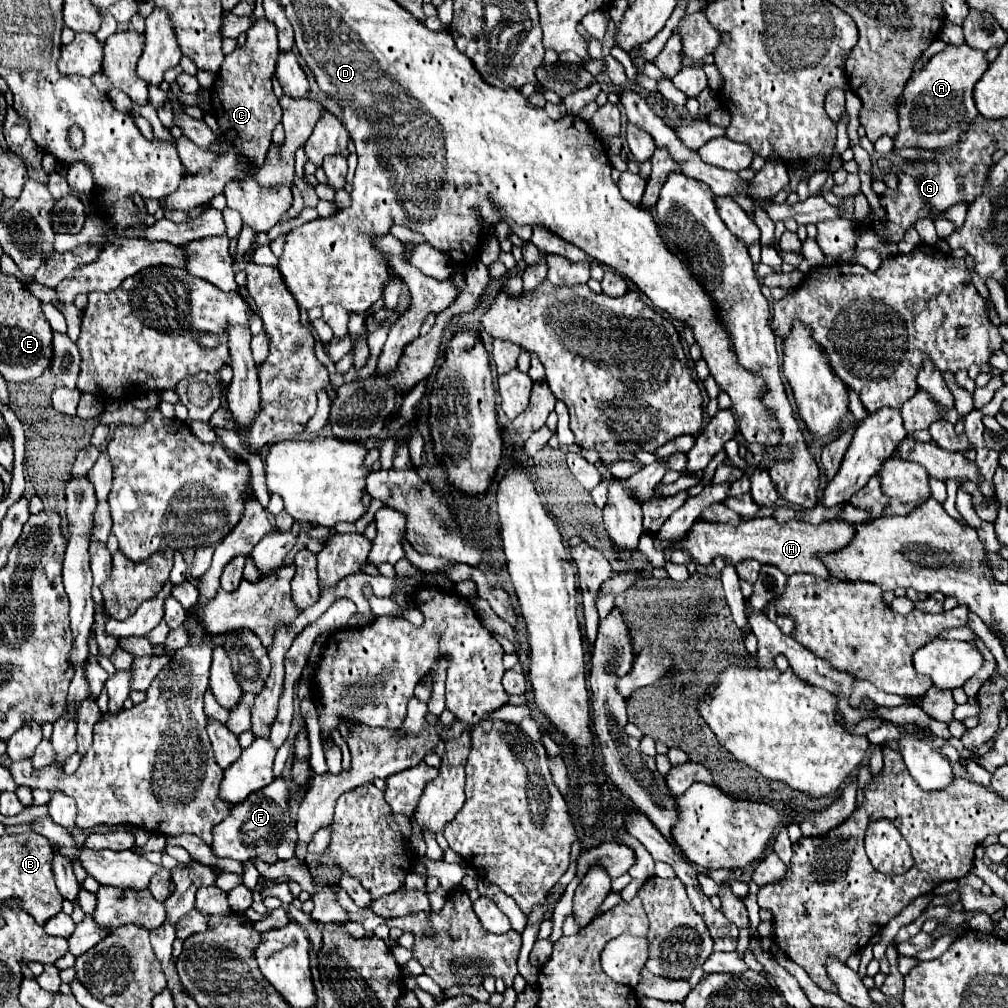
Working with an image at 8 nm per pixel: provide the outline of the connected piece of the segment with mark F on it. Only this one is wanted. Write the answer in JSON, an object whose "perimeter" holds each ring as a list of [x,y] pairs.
{"perimeter":[[[275,777],[275,781],[247,797],[247,801],[237,803],[229,817],[223,819],[213,829],[213,843],[211,849],[217,857],[229,857],[235,861],[247,861],[251,857],[259,857],[279,845],[283,833],[291,825],[289,815],[289,787],[285,777]]]}

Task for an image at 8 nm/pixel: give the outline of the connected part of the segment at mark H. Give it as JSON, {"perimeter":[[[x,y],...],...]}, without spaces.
{"perimeter":[[[753,517],[735,525],[715,525],[715,523],[695,523],[685,537],[685,551],[691,553],[695,563],[707,565],[713,557],[723,555],[729,563],[739,563],[741,559],[755,559],[761,565],[777,565],[785,575],[809,573],[821,579],[833,579],[831,571],[819,559],[821,553],[835,553],[845,549],[855,537],[855,527],[847,521],[823,521],[821,525],[811,523],[789,523],[777,525],[771,517]]]}

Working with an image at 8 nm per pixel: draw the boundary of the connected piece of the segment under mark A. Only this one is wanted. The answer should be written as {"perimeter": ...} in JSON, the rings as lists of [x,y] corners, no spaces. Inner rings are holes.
{"perimeter":[[[967,43],[963,45],[945,45],[945,49],[929,59],[929,63],[913,75],[903,89],[903,103],[899,107],[899,133],[895,135],[895,147],[923,147],[939,149],[953,147],[961,133],[979,117],[975,107],[973,89],[979,77],[989,67],[981,49],[973,49]]]}

